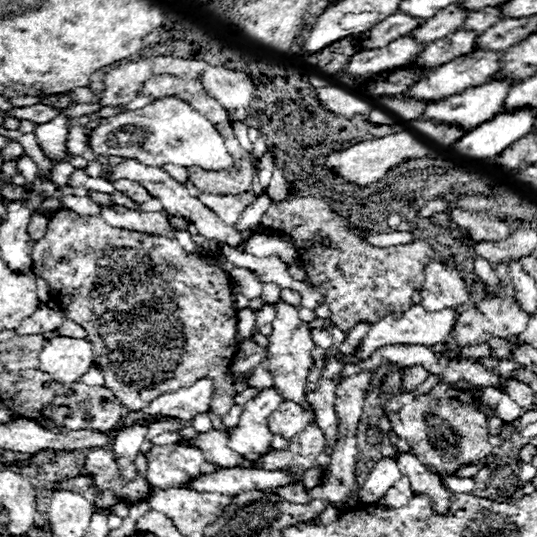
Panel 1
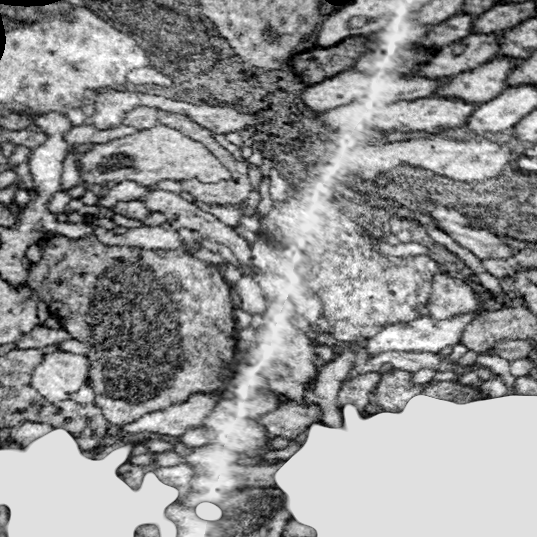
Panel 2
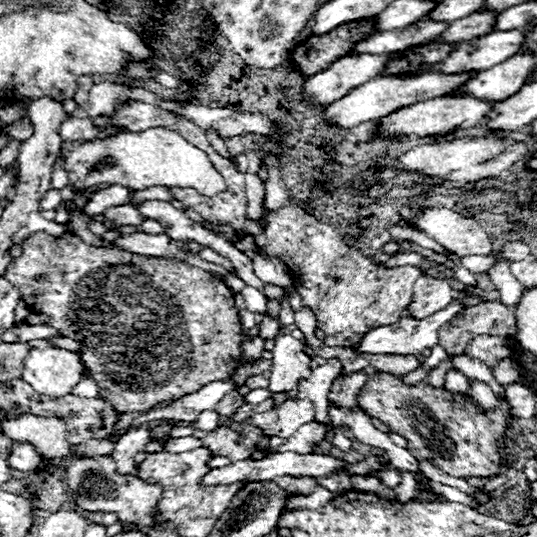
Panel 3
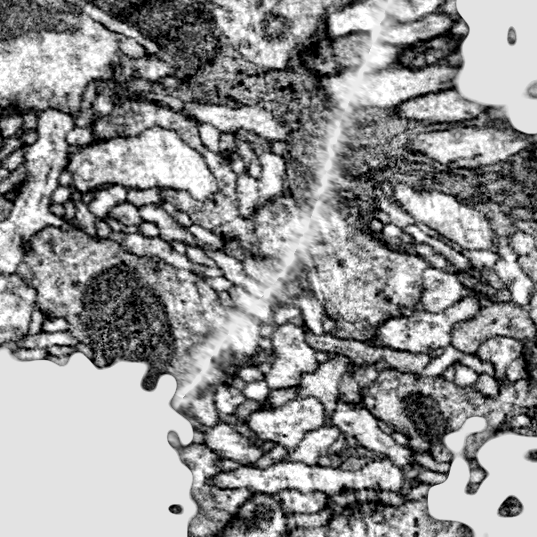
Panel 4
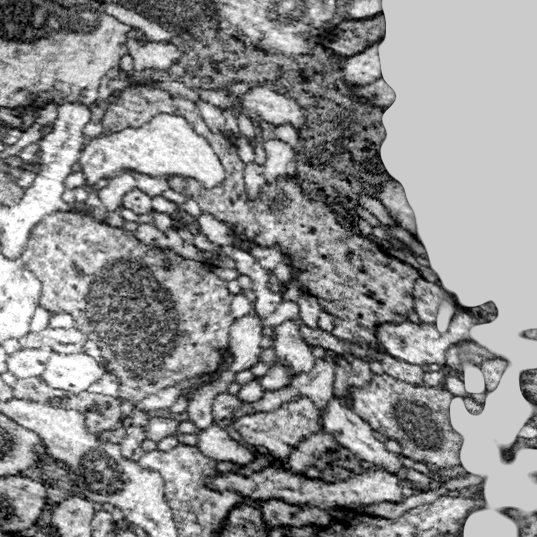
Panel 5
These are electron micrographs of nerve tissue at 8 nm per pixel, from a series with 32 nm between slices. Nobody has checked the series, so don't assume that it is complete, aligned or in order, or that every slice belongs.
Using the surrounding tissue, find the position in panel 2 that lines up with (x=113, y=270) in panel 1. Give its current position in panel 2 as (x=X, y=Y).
(x=113, y=287)

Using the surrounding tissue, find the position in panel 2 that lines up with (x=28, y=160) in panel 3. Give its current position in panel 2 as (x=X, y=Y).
(x=39, y=165)

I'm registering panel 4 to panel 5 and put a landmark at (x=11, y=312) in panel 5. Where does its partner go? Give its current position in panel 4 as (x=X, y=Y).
(x=8, y=317)

